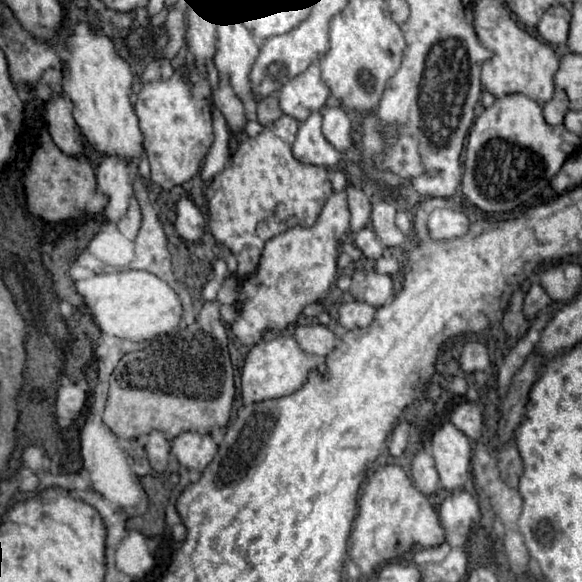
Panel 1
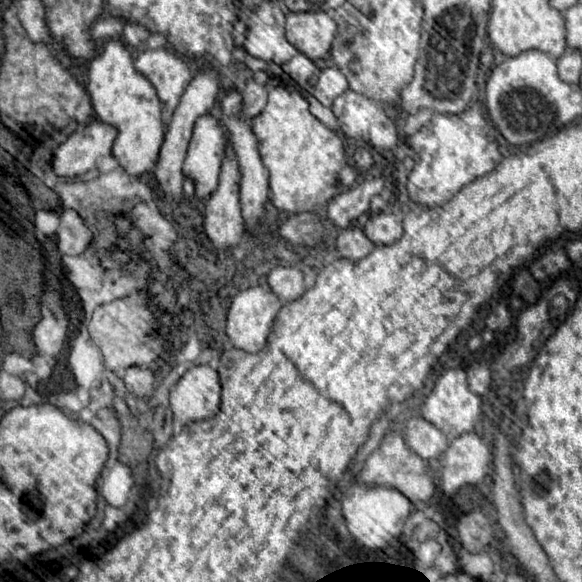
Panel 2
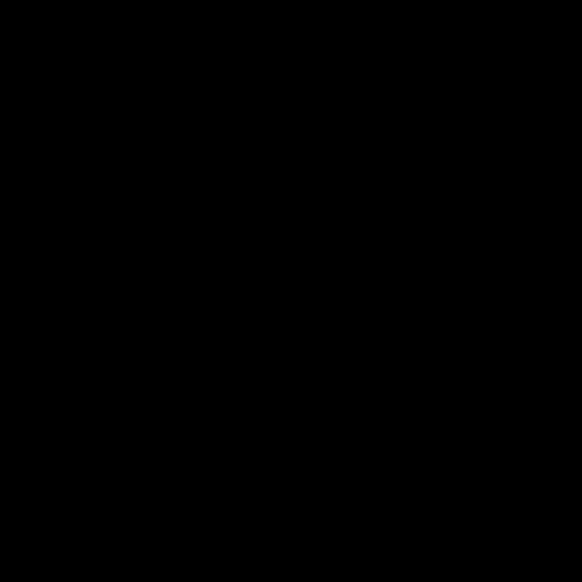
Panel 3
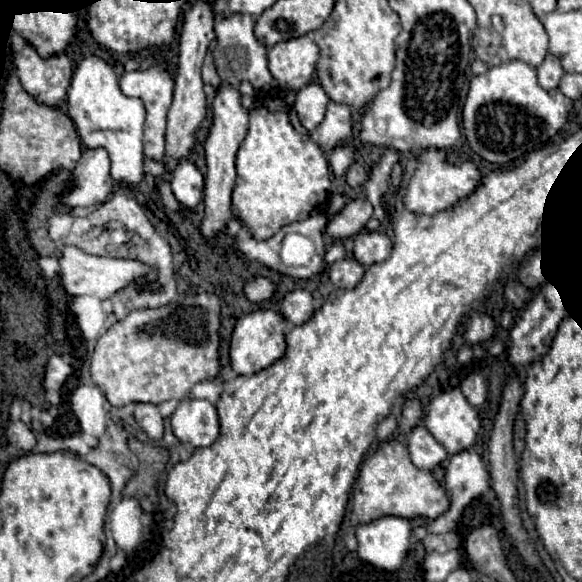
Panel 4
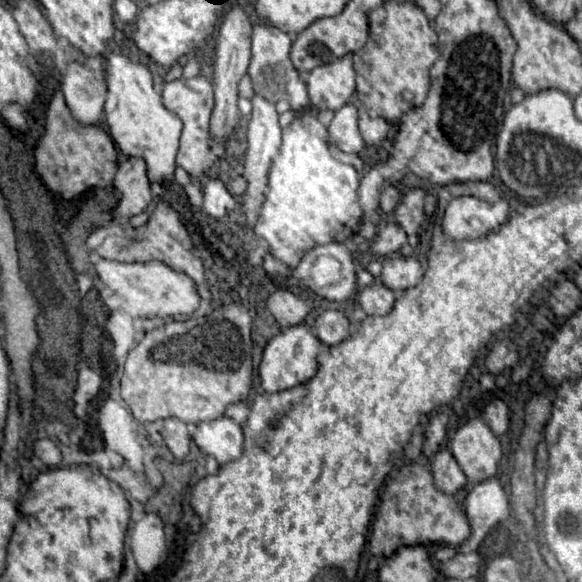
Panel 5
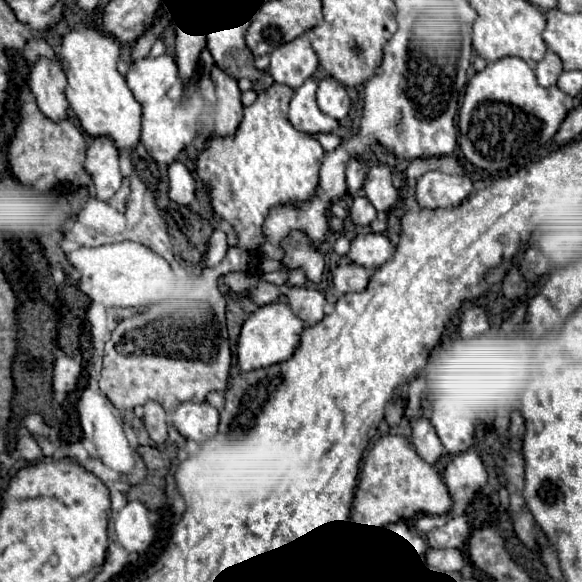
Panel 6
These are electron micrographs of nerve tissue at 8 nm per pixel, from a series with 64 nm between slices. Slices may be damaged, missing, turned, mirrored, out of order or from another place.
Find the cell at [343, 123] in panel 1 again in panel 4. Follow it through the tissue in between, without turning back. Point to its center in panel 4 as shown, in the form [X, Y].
[337, 129]

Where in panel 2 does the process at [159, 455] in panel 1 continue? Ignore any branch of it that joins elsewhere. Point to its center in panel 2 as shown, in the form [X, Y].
[139, 380]

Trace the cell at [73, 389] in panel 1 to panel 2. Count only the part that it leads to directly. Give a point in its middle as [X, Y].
[49, 336]

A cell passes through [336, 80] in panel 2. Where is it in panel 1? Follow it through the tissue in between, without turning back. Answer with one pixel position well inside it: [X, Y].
[310, 147]

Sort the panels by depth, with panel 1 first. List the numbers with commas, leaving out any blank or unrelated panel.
1, 6, 5, 4, 2

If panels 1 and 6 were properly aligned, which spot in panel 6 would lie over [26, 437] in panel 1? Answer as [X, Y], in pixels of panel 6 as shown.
[27, 412]

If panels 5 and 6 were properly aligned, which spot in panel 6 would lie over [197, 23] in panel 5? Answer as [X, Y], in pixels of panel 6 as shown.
[156, 7]

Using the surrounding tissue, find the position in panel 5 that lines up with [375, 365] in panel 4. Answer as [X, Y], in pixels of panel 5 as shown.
[400, 390]

